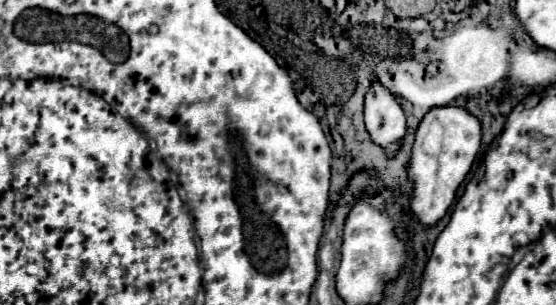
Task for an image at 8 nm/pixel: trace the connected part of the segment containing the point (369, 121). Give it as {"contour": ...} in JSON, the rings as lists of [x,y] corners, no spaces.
{"contour":[[[378,80],[366,92],[364,122],[374,144],[392,154],[406,134],[406,116],[394,94]]]}

